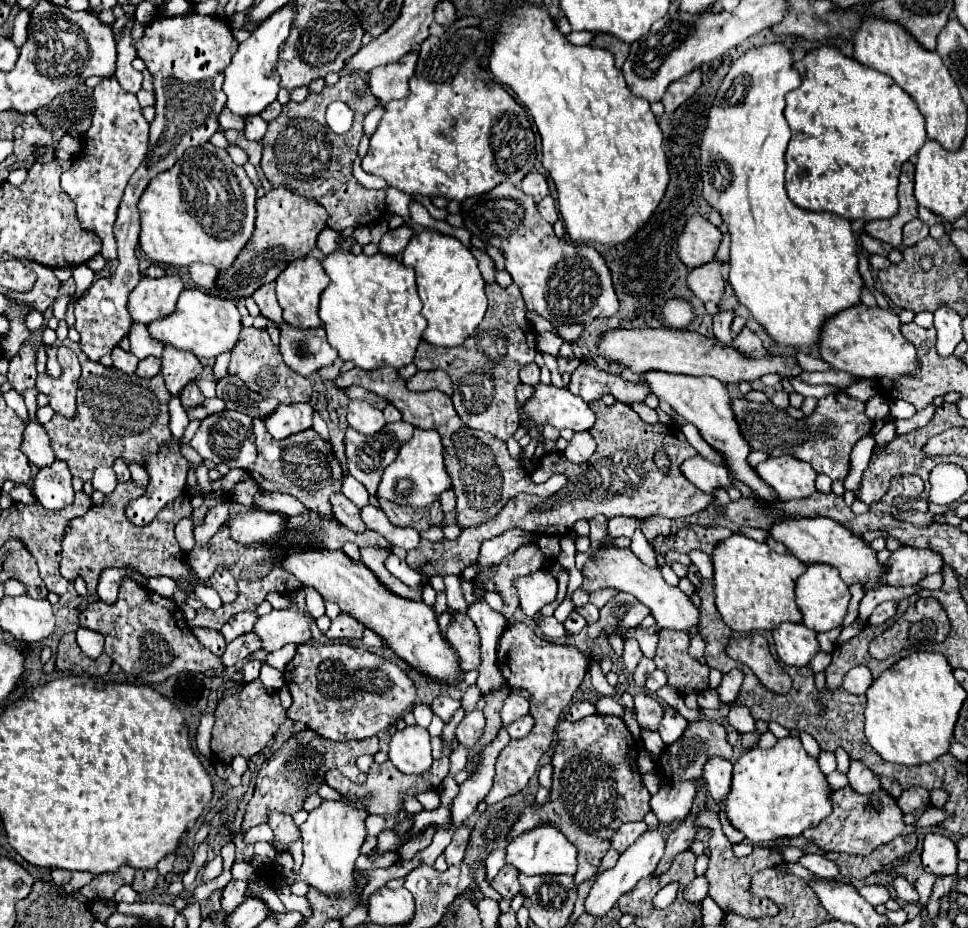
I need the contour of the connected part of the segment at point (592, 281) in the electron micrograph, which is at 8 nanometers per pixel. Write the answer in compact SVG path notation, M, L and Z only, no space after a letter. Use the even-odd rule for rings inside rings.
M501 182L499 186L495 186L493 190L481 196L465 198L461 202L461 218L465 228L471 232L471 236L483 240L487 246L503 248L505 270L519 286L527 310L537 312L551 324L589 324L595 318L607 318L619 310L609 268L605 260L599 256L599 252L593 248L593 244L575 244L571 240L557 238L553 226L539 216L535 200L523 194L511 182Z

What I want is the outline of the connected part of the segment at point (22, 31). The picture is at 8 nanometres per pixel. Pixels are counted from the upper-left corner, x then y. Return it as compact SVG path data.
M21 10L17 16L15 16L15 22L13 22L13 42L17 48L21 48L27 40L27 26L29 26L29 20L31 20L31 10Z

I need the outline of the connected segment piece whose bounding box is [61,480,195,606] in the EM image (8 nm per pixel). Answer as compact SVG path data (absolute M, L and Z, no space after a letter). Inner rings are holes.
M125 482L125 484L117 484L115 490L105 496L105 500L99 506L93 506L87 514L71 520L65 538L63 538L63 558L61 558L61 574L67 580L75 580L81 578L87 584L89 594L97 592L97 580L99 574L107 568L121 568L121 566L129 566L129 568L139 568L139 572L147 578L151 576L169 576L177 582L177 588L171 596L171 600L177 606L183 606L189 598L189 594L195 590L193 588L193 580L191 580L191 570L187 568L185 560L183 560L183 550L179 548L173 528L175 524L189 516L193 512L189 500L185 496L179 496L177 500L171 500L161 514L157 516L157 520L153 520L149 526L143 528L135 528L125 516L123 516L123 508L127 506L127 502L135 500L138 496L142 496L145 490L138 488L137 484ZM181 578L187 580L187 588L181 590Z

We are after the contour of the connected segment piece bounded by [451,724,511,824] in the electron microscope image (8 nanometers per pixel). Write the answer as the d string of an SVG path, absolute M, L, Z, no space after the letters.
M503 724L499 728L499 734L493 738L493 742L483 748L475 772L463 784L459 784L459 794L455 796L453 806L451 806L453 808L453 824L467 820L475 812L477 804L487 796L487 792L491 790L491 784L493 784L497 756L509 744L509 740L511 738Z

